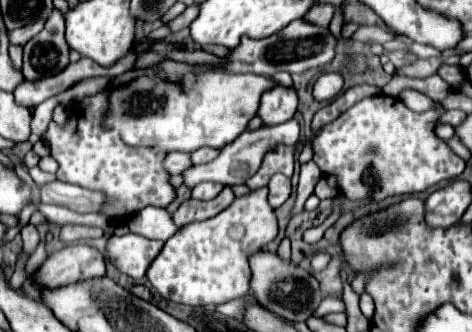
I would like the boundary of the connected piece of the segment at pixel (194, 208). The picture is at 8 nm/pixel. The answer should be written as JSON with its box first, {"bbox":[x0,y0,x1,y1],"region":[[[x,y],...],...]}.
{"bbox":[172,187,234,227],"region":[[[224,187],[222,193],[210,201],[192,201],[192,199],[184,201],[172,215],[172,221],[176,223],[176,227],[188,225],[192,221],[204,221],[204,219],[210,219],[210,217],[218,215],[220,211],[224,211],[232,201],[234,201],[232,187]]]}

